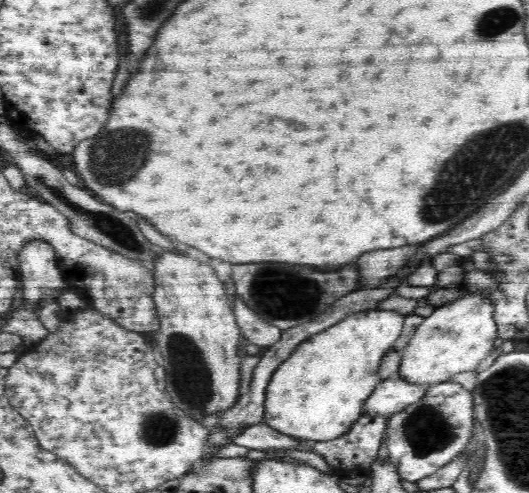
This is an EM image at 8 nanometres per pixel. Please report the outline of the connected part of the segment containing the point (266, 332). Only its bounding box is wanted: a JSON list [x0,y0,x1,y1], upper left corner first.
[231,294,282,348]

